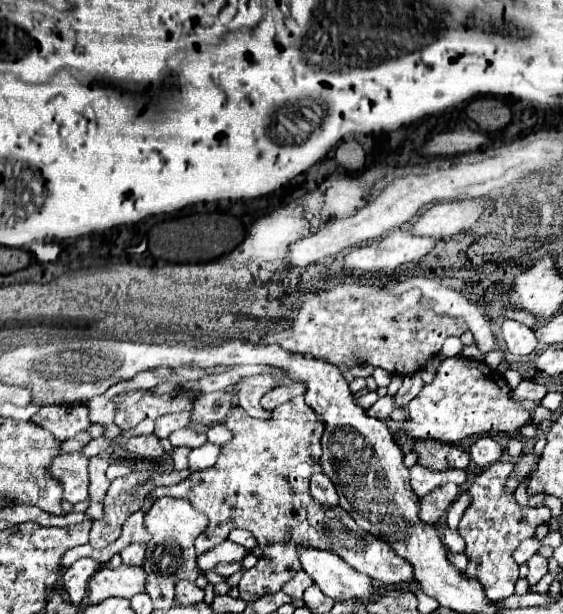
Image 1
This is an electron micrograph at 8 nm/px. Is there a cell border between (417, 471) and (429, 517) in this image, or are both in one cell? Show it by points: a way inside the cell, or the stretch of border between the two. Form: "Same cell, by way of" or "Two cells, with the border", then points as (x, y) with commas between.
Two cells, with the border (420, 499), (423, 498), (423, 496), (429, 495), (429, 492), (433, 492), (433, 490), (442, 487), (447, 483), (455, 483), (457, 486), (461, 488)

